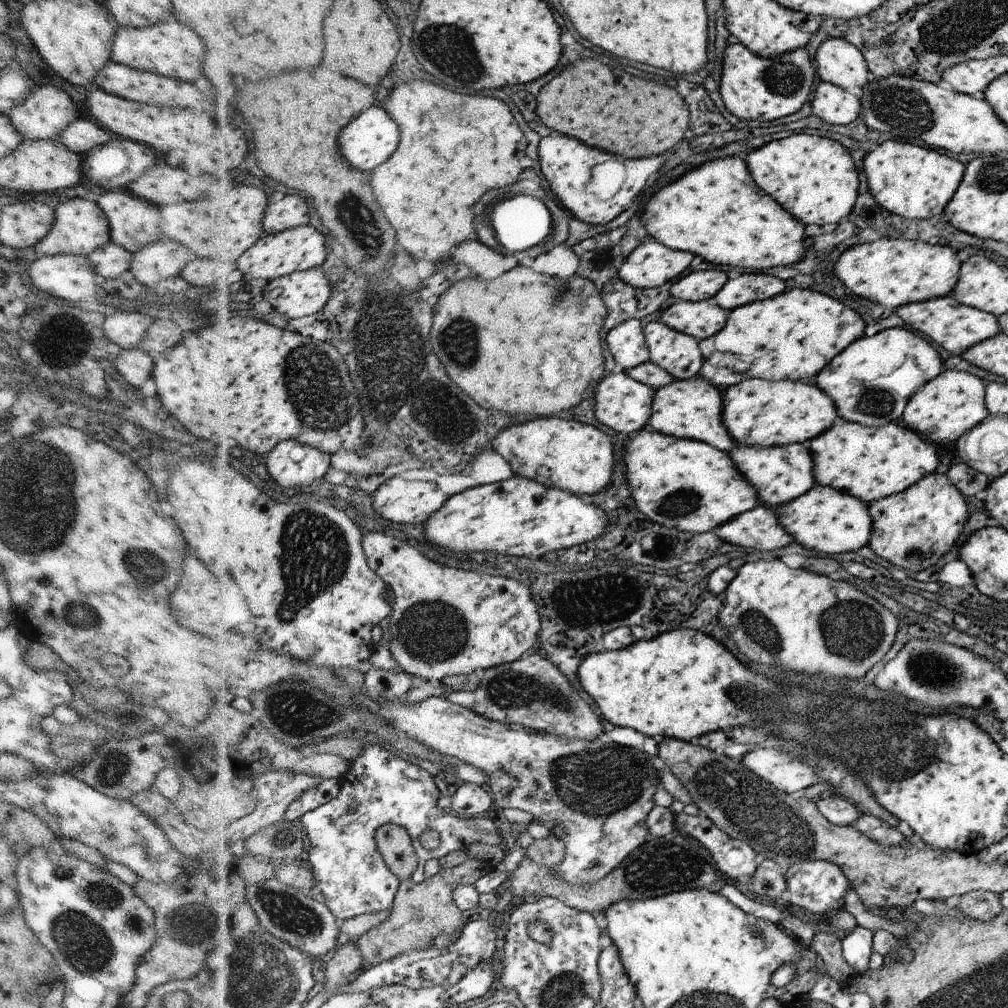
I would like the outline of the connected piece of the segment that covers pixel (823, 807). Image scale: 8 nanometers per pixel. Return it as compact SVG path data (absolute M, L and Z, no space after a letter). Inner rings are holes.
M824 794L816 800L816 804L825 817L838 826L850 827L862 814L852 801L837 794Z

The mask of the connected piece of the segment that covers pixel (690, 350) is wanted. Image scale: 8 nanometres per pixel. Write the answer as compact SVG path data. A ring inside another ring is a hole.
M650 322L645 336L649 348L649 361L669 372L678 380L688 380L701 372L705 360L696 338L671 329L668 325Z

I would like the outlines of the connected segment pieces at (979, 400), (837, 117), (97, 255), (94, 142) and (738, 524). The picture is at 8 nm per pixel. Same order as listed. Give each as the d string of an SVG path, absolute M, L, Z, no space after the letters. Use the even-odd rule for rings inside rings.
M943 370L909 400L901 423L914 432L922 433L930 443L952 444L989 415L987 404L984 404L982 378L969 372Z
M819 80L809 102L814 116L828 124L850 124L862 116L860 98L831 82Z
M112 242L98 247L88 256L95 274L104 278L116 279L121 276L124 270L129 270L133 254L125 248L115 245Z
M79 117L68 124L55 139L60 140L72 152L85 156L88 152L106 144L111 138L110 134L99 128L96 123Z
M762 504L721 524L713 531L722 542L754 550L776 550L794 542L779 525L776 508Z

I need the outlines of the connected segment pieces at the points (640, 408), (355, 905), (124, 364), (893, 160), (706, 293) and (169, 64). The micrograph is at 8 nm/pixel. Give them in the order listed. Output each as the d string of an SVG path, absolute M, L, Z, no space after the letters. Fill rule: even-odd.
M624 370L618 372L612 371L605 377L600 377L600 382L595 389L594 396L594 416L598 422L602 422L604 426L613 428L616 432L624 432L624 434L632 434L634 430L637 432L646 427L652 416L652 404L656 390L635 381Z
M355 734L355 738L365 750L363 755L358 757L358 760L351 763L350 772L342 778L341 795L332 802L309 812L300 820L307 828L308 836L310 836L309 858L317 878L317 885L310 893L319 901L326 903L341 922L362 915L372 915L393 909L397 902L397 896L402 887L405 886L405 880L389 867L383 852L380 850L377 834L378 829L383 826L389 824L403 826L408 829L415 840L420 866L410 879L417 883L424 882L428 878L427 864L432 859L444 858L456 850L468 852L474 843L507 848L506 840L500 833L502 830L494 825L492 819L482 817L475 821L477 825L469 825L469 820L465 817L452 816L452 814L446 814L442 810L440 800L443 795L440 786L434 780L435 775L430 774L428 770L418 766L418 764L413 764L394 755L394 750L374 738L365 738L364 734ZM426 830L437 830L441 833L441 846L437 850L432 851L424 848L422 834Z
M136 346L122 350L118 354L114 366L128 384L131 384L134 388L140 388L151 376L153 357Z
M894 139L884 140L874 150L867 152L863 160L864 162L860 162L860 164L864 164L867 187L874 200L889 213L910 220L924 220L928 217L942 216L950 199L956 194L957 188L961 186L965 174L964 164L948 158L946 154L938 154L936 150L922 148L922 146L915 146L908 142L898 142Z
M699 270L682 276L672 285L671 295L678 300L708 300L725 286L729 278L720 270Z
M171 18L151 27L118 27L111 46L111 61L136 70L156 73L185 83L201 80L204 40L186 24Z

